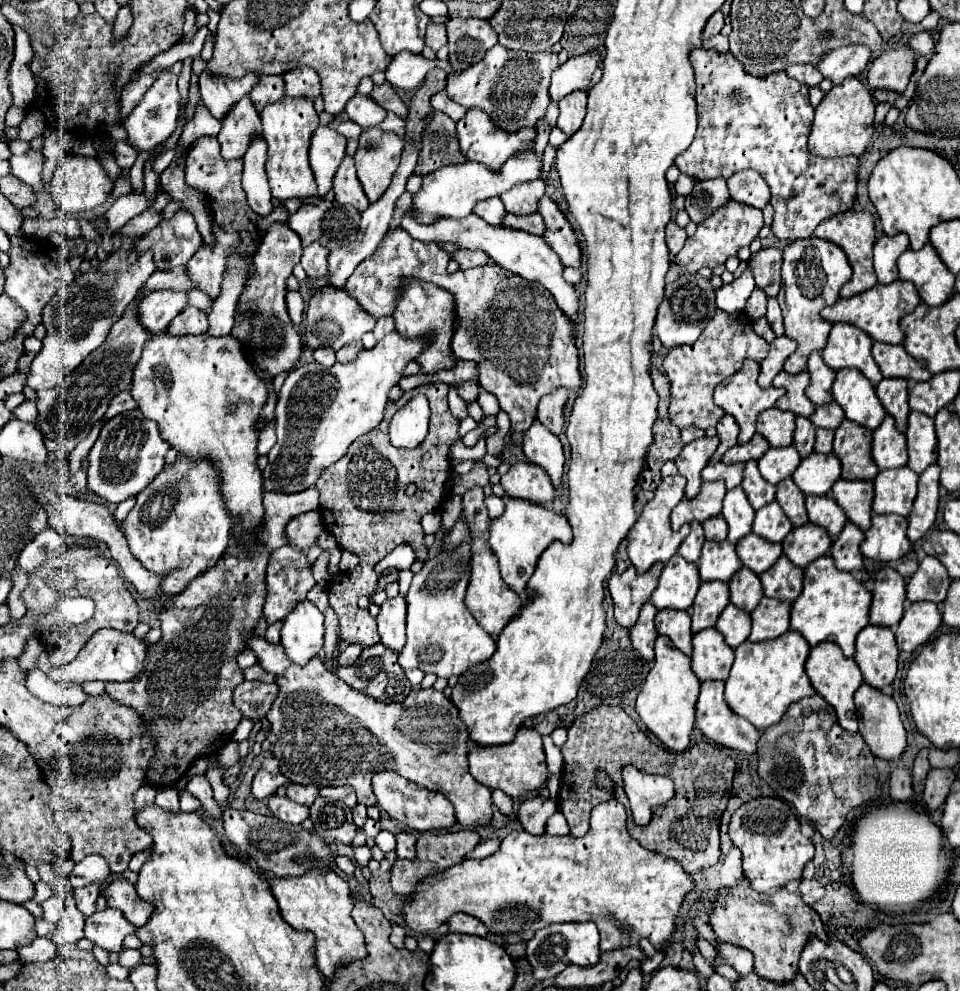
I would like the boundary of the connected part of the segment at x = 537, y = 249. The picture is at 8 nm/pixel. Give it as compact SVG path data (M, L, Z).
M407 211L401 219L401 227L415 239L425 241L425 243L453 243L459 249L481 249L485 251L495 263L499 263L503 269L523 275L523 279L529 281L539 281L543 283L555 297L557 305L561 307L563 313L567 313L571 317L571 321L575 323L577 317L577 293L575 287L569 285L563 279L563 271L561 271L561 261L555 255L553 249L549 249L545 245L545 241L537 235L531 235L527 231L519 231L519 229L511 229L511 227L503 227L503 225L489 225L485 219L479 219L479 215L471 213L463 219L447 219L447 217L439 217L437 221L423 225L417 221L413 211Z

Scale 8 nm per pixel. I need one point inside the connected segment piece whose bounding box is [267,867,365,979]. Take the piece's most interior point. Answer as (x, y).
(320, 901)

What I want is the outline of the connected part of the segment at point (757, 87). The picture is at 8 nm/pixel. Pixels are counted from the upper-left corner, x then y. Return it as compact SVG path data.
M695 49L691 51L691 63L693 63L693 69L695 69L695 81L697 81L697 111L699 111L699 129L697 129L697 135L693 139L693 143L689 145L689 149L685 149L677 159L675 159L675 165L681 169L681 173L685 175L691 175L693 179L715 179L715 177L723 177L723 179L729 179L733 173L737 171L743 171L743 169L753 169L757 173L761 173L761 177L767 181L769 189L771 189L771 205L775 209L775 215L773 215L773 223L771 223L771 229L775 233L777 239L785 239L785 241L797 241L797 239L805 239L805 237L811 237L815 227L823 221L823 219L829 219L831 215L839 213L839 211L845 211L845 209L853 209L855 205L855 195L857 195L857 171L859 171L859 159L823 159L823 157L817 157L813 153L809 153L807 149L807 137L809 137L809 131L811 131L811 123L813 123L813 115L815 115L815 109L813 105L809 103L809 87L807 85L801 85L797 83L795 79L789 79L783 71L779 73L771 73L767 77L753 77L749 73L745 73L743 69L743 63L739 63L731 53L719 53L715 49Z

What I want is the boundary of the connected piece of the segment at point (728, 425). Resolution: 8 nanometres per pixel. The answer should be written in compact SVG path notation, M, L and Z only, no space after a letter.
M723 415L723 417L719 419L719 423L715 425L715 429L717 429L717 437L719 437L721 443L719 443L717 451L715 451L713 457L711 457L711 463L721 461L723 453L725 453L729 447L737 445L737 433L739 433L739 427L737 427L737 423L735 423L735 419L733 419L731 415Z

